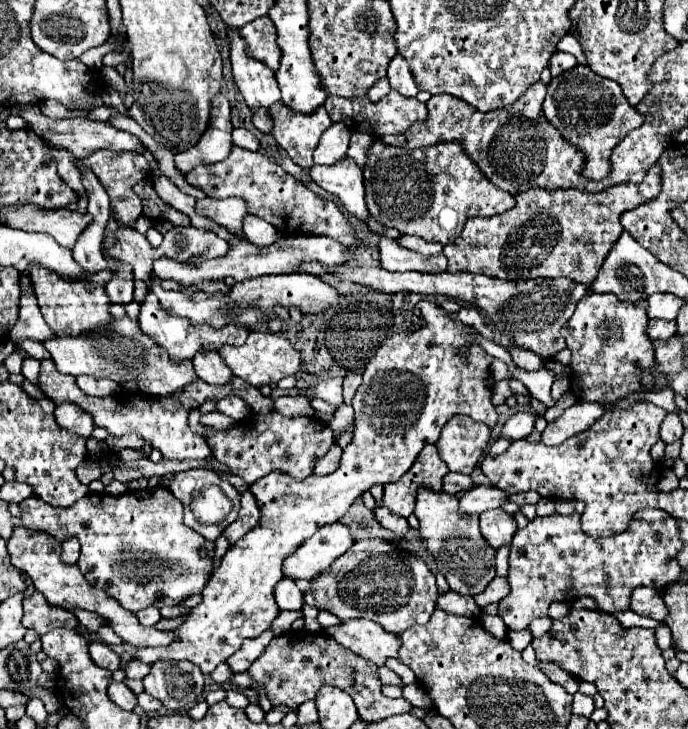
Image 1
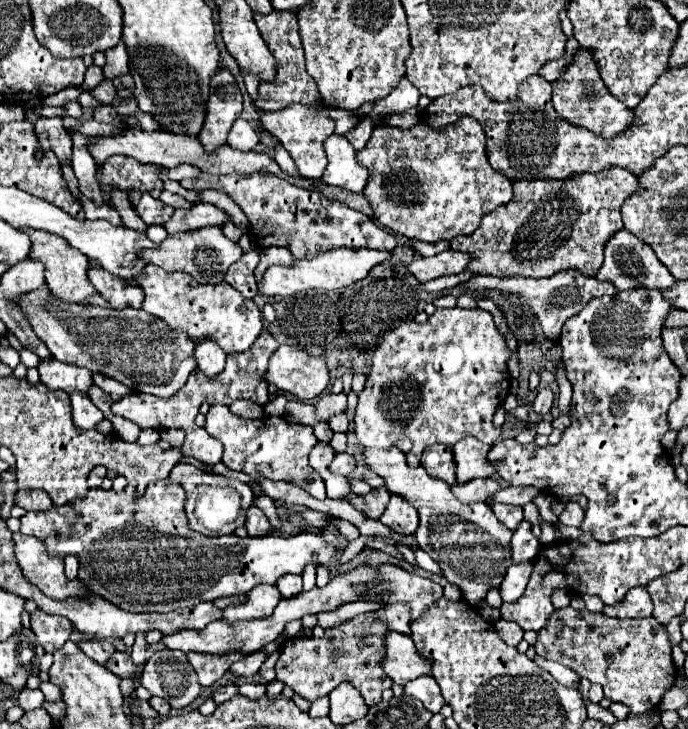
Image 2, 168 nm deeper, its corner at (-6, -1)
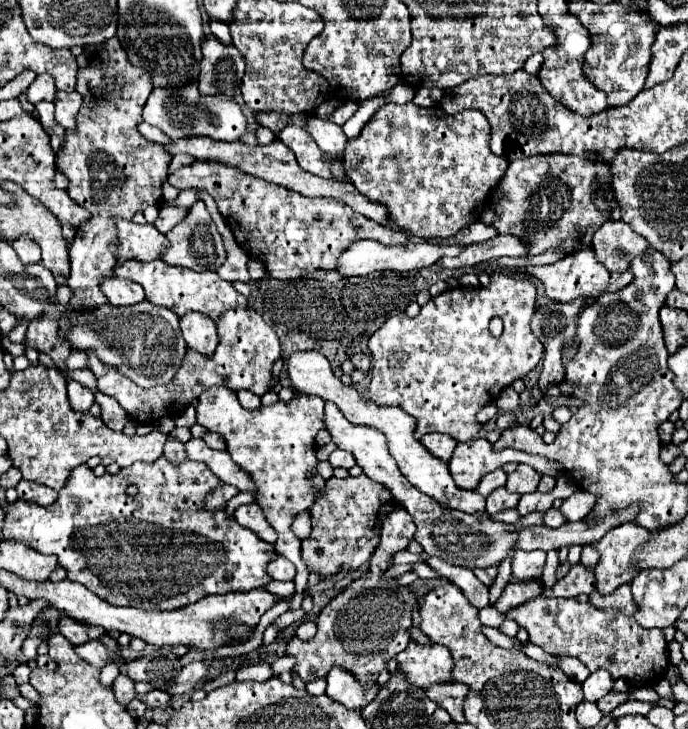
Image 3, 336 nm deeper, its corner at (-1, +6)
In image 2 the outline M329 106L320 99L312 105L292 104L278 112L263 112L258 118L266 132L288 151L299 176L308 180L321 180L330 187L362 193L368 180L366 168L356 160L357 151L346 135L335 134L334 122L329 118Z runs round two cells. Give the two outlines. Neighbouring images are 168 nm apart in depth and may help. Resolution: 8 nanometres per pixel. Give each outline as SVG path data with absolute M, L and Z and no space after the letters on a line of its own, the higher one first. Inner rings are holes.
M320 99L312 105L292 104L278 112L263 112L258 118L266 132L288 151L299 176L308 180L321 180L327 166L327 156L324 153L323 143L328 136L335 134L334 122L329 118L329 106Z
M331 134L324 140L323 147L327 166L321 181L330 187L362 193L368 180L368 172L358 164L357 151L346 135Z

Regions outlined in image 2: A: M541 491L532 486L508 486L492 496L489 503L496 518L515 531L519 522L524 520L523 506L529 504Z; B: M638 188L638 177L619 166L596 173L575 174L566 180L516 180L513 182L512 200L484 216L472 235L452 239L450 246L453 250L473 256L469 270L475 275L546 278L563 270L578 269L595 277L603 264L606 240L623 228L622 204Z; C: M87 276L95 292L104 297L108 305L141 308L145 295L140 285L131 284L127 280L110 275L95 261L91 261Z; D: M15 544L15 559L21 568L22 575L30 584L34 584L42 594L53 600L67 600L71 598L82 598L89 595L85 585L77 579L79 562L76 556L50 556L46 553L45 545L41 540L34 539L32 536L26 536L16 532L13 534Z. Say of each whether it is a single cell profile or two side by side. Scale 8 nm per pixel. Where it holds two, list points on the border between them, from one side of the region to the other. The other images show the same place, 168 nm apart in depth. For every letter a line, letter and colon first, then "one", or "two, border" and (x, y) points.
A: two, border (490, 504), (492, 502), (503, 502), (522, 507)
B: one
C: one
D: two, border (63, 557), (64, 574), (69, 579), (76, 579)

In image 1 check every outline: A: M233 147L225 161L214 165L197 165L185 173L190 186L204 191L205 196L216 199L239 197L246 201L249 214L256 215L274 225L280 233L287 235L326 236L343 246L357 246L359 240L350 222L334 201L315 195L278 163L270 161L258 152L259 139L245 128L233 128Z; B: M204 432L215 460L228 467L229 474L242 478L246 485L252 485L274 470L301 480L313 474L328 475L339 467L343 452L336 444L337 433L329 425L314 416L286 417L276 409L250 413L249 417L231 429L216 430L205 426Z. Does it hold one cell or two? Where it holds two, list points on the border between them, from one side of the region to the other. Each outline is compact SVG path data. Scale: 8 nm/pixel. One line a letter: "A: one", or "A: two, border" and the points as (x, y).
A: two, border (233, 146), (242, 146), (257, 152)
B: two, border (335, 444), (314, 463), (313, 473)

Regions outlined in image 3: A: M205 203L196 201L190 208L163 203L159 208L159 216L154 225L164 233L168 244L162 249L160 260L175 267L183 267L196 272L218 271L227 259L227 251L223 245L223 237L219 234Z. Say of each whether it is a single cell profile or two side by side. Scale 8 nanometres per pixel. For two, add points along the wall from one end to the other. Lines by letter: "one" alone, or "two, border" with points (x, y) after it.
A: two, border (189, 208), (185, 216), (165, 234)

